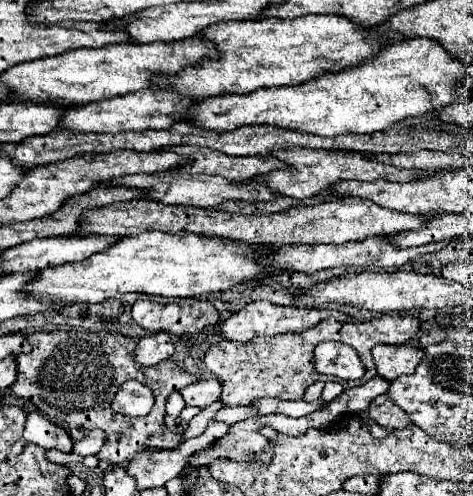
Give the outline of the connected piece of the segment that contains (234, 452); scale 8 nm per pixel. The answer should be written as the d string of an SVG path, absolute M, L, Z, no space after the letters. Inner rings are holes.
M262 416L236 422L229 427L224 437L216 440L208 449L194 452L188 464L208 466L214 460L243 461L248 457L247 452L260 454L266 447L267 440L258 432L258 424L264 424Z

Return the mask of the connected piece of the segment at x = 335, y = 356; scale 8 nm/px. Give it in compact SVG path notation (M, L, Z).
M322 342L314 348L314 368L320 374L332 374L340 380L360 380L364 364L356 350L344 342Z

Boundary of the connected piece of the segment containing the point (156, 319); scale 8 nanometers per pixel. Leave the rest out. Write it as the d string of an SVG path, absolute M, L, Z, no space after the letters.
M136 300L132 318L148 332L168 332L172 336L196 334L220 320L218 310L208 301L182 308L180 304L158 304L152 300Z

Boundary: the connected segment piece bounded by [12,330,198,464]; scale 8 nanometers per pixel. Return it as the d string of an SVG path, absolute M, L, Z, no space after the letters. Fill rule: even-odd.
M54 330L54 332L34 332L28 334L28 340L32 344L32 352L28 354L20 354L18 360L18 378L12 386L12 392L16 392L16 396L30 400L32 404L36 404L38 412L44 414L50 420L62 422L68 428L70 438L82 440L90 430L100 428L108 434L106 444L102 446L102 450L98 452L100 460L108 460L110 464L122 464L132 460L140 450L150 448L150 446L160 446L160 448L176 448L182 442L182 434L170 434L168 428L164 426L164 404L170 392L180 390L192 382L198 380L198 376L184 372L172 358L162 360L156 366L140 366L134 362L134 348L136 348L136 340L130 336L122 336L118 332L64 332L64 330ZM126 380L138 380L140 384L146 384L150 390L154 390L154 408L150 410L150 414L142 416L142 418L128 418L124 414L116 414L110 408L110 400L114 400L114 392L118 390L118 384L126 382Z

